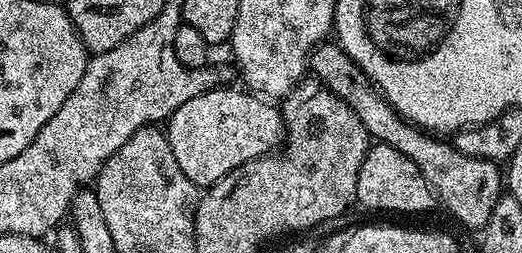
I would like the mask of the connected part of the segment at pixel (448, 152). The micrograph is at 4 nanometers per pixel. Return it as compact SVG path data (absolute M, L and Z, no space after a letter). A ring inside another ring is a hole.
M322 41L309 52L307 67L312 78L323 84L335 96L351 107L355 115L366 127L367 133L377 143L385 143L399 153L403 153L423 173L423 177L433 188L434 196L465 227L483 229L495 209L497 200L503 194L503 171L489 159L469 157L459 153L452 142L413 126L409 120L393 110L393 106L382 97L376 85L367 77L345 50L333 41Z

